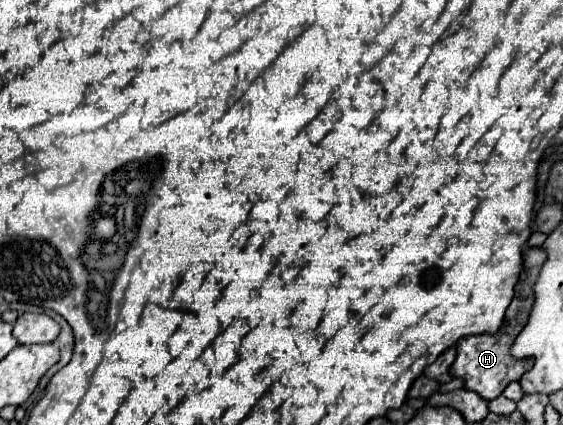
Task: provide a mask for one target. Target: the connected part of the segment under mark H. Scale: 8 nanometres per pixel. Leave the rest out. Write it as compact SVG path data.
M527 248L523 254L523 270L519 274L519 282L515 286L515 298L509 304L507 312L505 312L505 320L501 324L501 328L491 334L491 336L467 336L461 338L457 342L457 358L451 366L451 376L455 378L463 378L463 388L477 392L483 400L493 400L497 398L505 386L513 380L519 380L527 370L531 370L533 362L531 360L517 360L509 354L511 344L515 342L515 336L523 330L527 318L529 318L529 310L533 306L533 284L537 280L537 274L545 262L545 250L543 248Z

